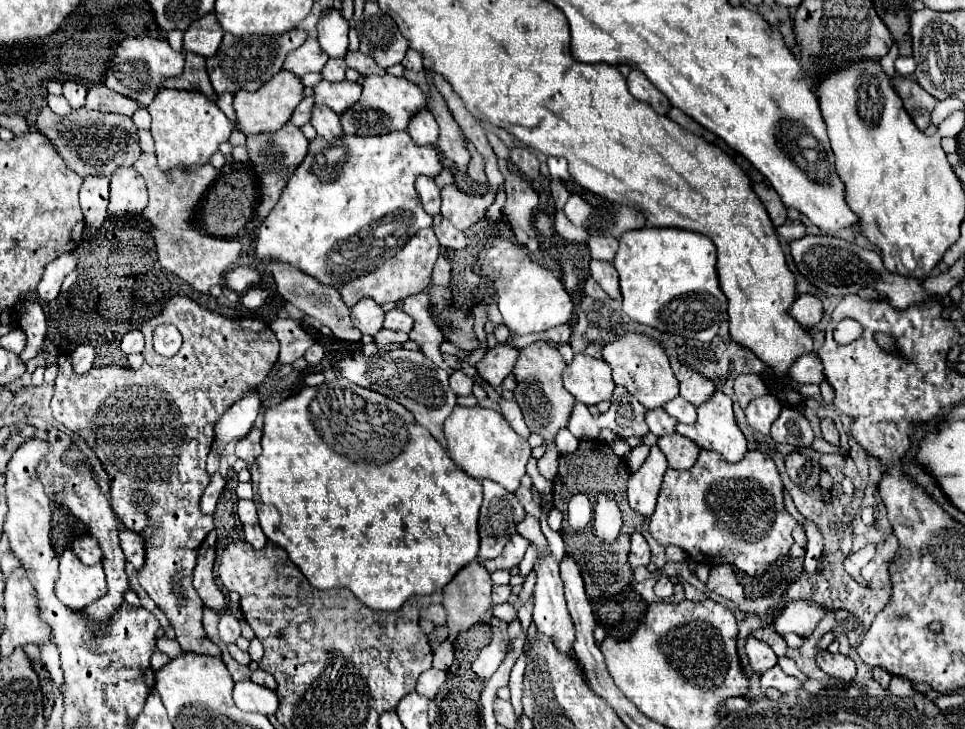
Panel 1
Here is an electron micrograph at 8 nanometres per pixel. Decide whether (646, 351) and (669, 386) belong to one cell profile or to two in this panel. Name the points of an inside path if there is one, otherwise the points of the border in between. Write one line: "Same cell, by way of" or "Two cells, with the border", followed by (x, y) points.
Same cell, by way of (664, 364)

